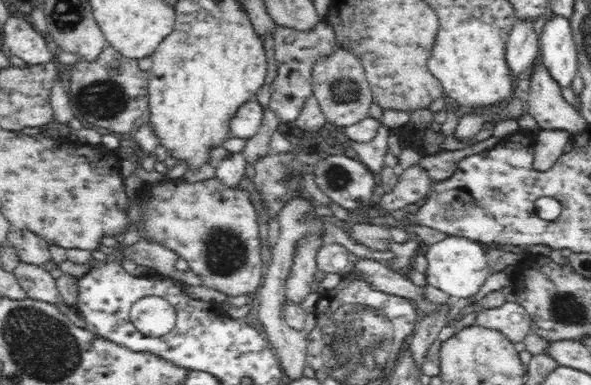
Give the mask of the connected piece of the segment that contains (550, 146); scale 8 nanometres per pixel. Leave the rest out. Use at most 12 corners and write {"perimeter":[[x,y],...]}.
{"perimeter":[[538,130],[535,162],[550,170],[570,139],[568,130]]}

